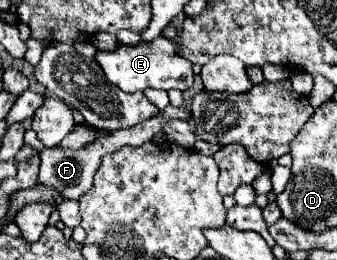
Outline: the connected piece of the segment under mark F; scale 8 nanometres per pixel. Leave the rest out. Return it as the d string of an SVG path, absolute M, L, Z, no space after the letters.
M167 106L163 110L163 116L159 116L159 120L147 120L147 124L137 124L135 128L127 128L127 130L117 130L117 132L107 132L107 130L99 130L95 132L95 140L85 144L83 148L79 150L73 150L73 148L41 148L41 170L39 170L39 184L41 186L49 186L53 188L55 192L59 192L61 196L69 198L69 200L79 200L85 192L91 190L93 186L93 176L101 164L101 158L105 154L111 154L111 152L117 152L121 150L123 146L141 146L145 142L149 142L157 132L161 132L163 128L163 120L173 120L173 118L179 118L179 120L189 120L191 114L185 112L183 108L173 108L173 106Z

